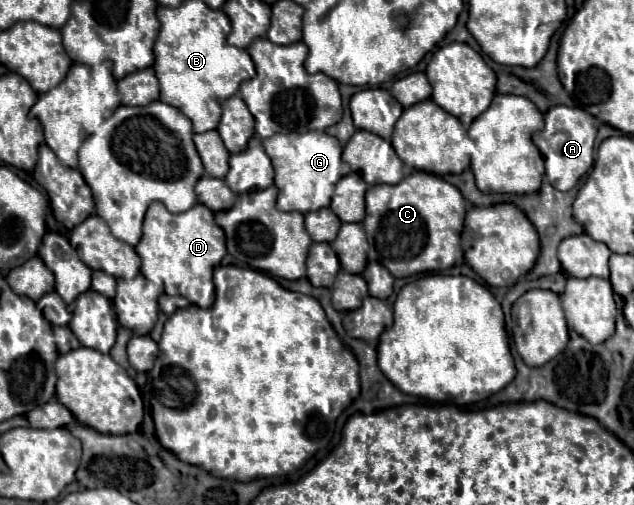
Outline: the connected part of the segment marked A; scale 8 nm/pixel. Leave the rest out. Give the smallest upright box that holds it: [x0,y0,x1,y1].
[533,105,597,190]

